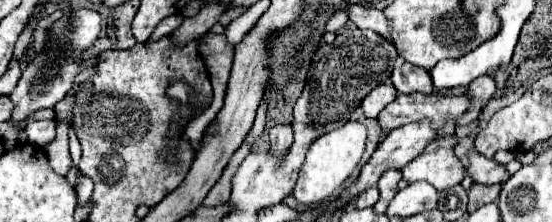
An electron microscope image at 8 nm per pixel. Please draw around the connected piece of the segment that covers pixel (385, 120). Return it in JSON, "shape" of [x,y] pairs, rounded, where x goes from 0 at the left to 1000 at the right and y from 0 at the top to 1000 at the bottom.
{"shape":[[[745,419],[723,428],[705,482],[687,518],[690,581],[719,581],[745,545],[781,536],[795,608],[817,608],[824,590],[824,536],[850,482],[846,428],[828,437],[792,437],[788,419]]]}

